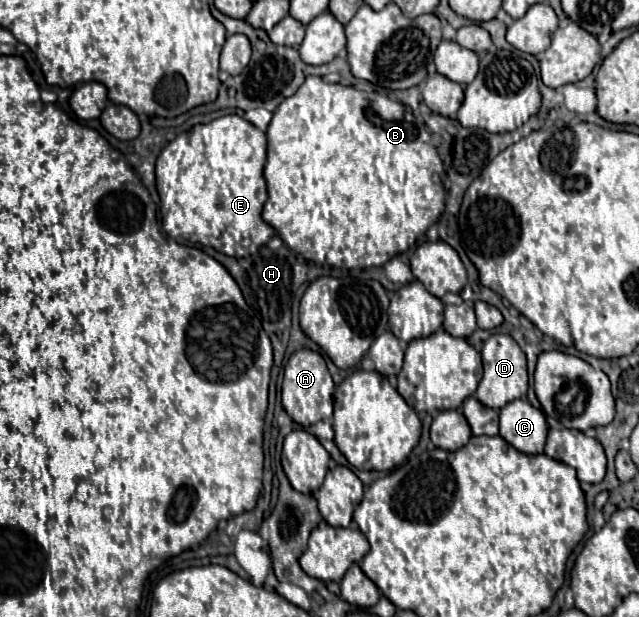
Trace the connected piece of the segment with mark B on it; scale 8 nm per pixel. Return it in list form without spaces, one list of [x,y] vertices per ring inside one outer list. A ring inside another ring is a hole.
[[[308,77],[302,87],[280,103],[280,107],[274,111],[274,117],[268,125],[268,159],[264,165],[264,179],[268,185],[268,201],[262,211],[262,219],[274,227],[278,237],[298,255],[302,255],[306,261],[314,263],[328,263],[330,267],[380,267],[384,259],[390,259],[398,253],[408,251],[418,237],[426,233],[426,229],[438,221],[440,213],[444,211],[444,183],[445,171],[442,169],[442,161],[438,157],[436,147],[432,145],[430,133],[426,133],[424,125],[416,125],[416,119],[412,113],[408,113],[398,101],[392,101],[388,97],[382,97],[378,93],[366,93],[356,91],[354,87],[344,87],[340,83],[326,83],[320,77]]]

